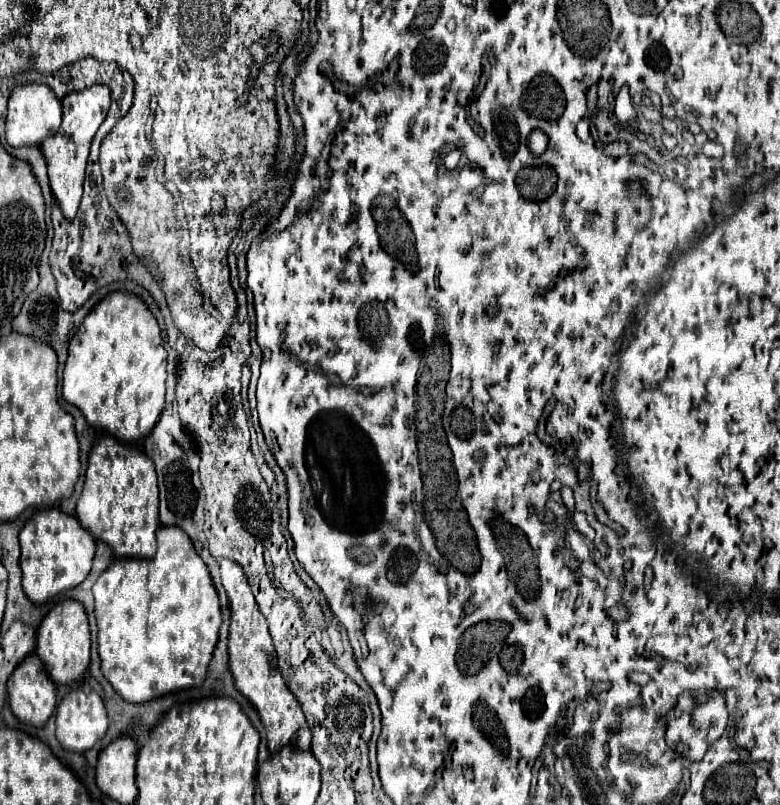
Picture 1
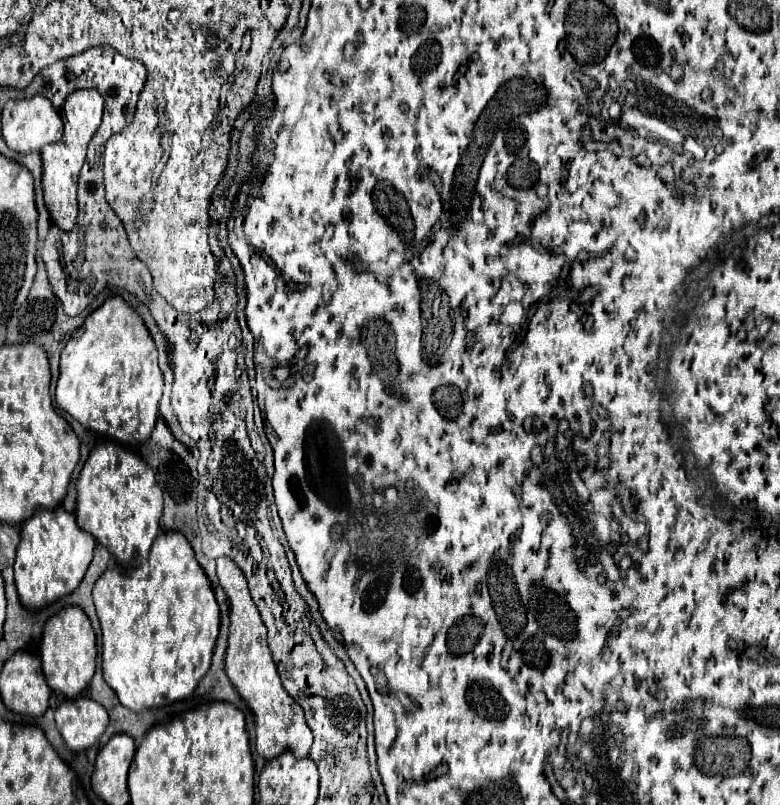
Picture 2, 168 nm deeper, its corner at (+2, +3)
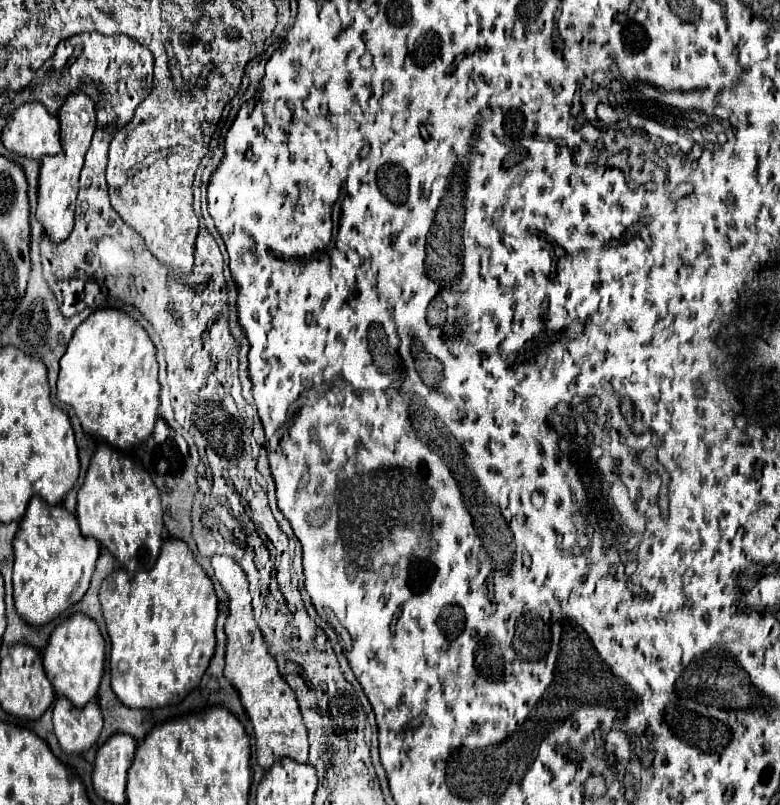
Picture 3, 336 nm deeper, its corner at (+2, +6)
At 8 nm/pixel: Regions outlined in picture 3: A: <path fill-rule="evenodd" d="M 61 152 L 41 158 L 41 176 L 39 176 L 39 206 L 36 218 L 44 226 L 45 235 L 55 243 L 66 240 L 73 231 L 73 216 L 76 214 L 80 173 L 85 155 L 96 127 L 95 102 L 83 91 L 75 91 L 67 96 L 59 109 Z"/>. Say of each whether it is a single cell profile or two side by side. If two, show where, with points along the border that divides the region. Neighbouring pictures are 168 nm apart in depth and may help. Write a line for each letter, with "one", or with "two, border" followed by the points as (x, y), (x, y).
A: one

